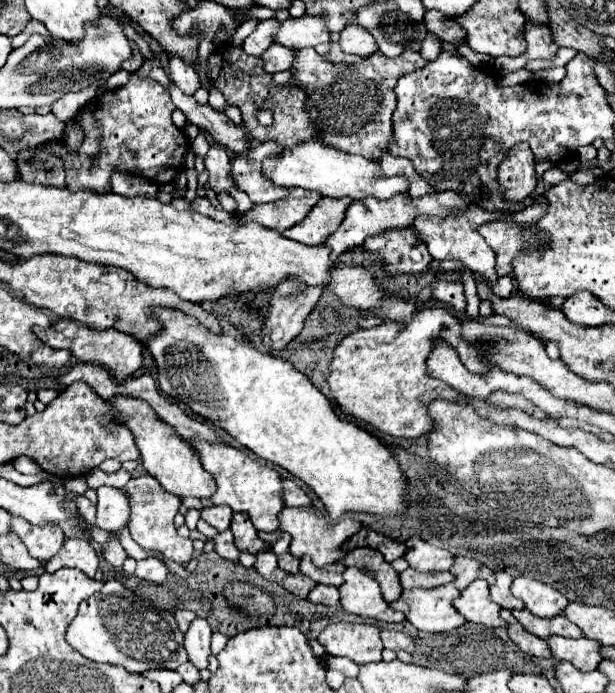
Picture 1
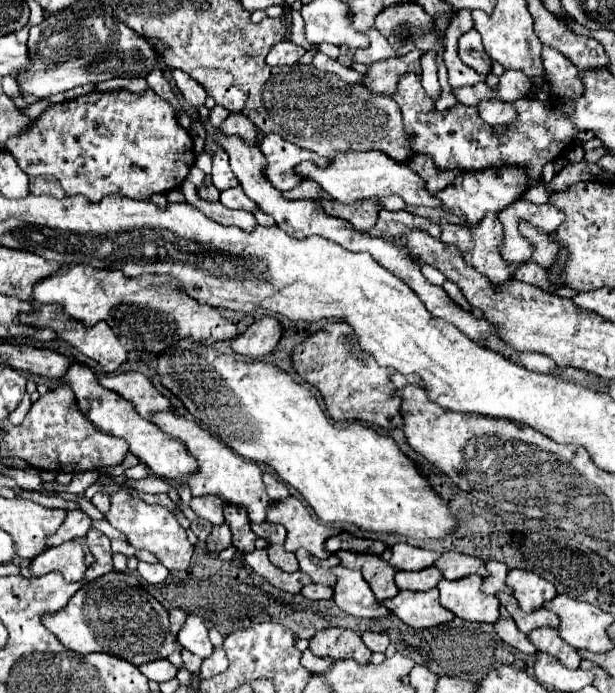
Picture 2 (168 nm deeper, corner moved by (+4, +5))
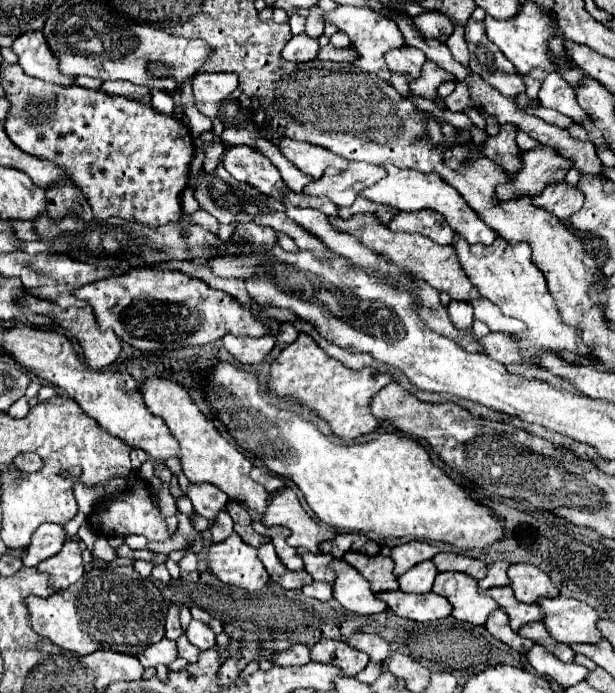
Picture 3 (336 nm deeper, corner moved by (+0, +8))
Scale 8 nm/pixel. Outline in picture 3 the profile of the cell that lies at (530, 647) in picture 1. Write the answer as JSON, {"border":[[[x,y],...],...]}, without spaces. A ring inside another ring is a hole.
{"border":[[[494,609],[490,615],[488,615],[488,621],[484,623],[484,627],[488,629],[488,633],[492,637],[496,637],[498,641],[506,643],[508,647],[512,647],[514,651],[518,653],[528,653],[532,649],[532,641],[528,639],[520,639],[520,635],[516,635],[516,631],[512,631],[508,627],[508,615],[502,611],[502,609]]]}

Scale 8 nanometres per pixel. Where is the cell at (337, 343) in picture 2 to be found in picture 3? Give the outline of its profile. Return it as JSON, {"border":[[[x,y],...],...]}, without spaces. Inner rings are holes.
{"border":[[[300,333],[298,339],[282,349],[278,359],[270,365],[268,393],[276,397],[290,397],[318,417],[328,421],[330,431],[340,439],[356,439],[376,429],[378,421],[370,413],[370,399],[392,381],[390,375],[380,375],[376,369],[352,371],[346,367],[326,367],[326,353],[316,341]]]}

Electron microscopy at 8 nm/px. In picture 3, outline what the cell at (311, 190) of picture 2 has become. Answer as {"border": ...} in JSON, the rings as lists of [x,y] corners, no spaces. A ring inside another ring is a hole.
{"border":[[[352,161],[346,171],[334,171],[328,169],[318,181],[312,181],[310,185],[304,187],[306,195],[324,195],[338,207],[350,207],[356,199],[356,195],[380,181],[386,175],[386,171],[380,165],[370,165],[370,163],[356,163]],[[338,173],[338,175],[330,175]],[[332,179],[332,185],[330,185]]]}

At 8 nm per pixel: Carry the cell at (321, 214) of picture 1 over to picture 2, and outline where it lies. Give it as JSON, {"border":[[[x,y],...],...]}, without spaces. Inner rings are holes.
{"border":[[[320,198],[318,206],[330,216],[350,222],[352,228],[358,232],[368,232],[378,218],[376,200],[356,200],[352,204],[344,204],[344,202]]]}

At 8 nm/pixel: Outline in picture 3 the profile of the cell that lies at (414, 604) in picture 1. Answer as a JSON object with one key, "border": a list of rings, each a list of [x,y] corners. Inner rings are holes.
{"border":[[[386,591],[386,593],[378,593],[376,597],[382,599],[398,617],[420,621],[420,623],[444,619],[452,613],[450,603],[432,591],[424,595],[414,595],[404,591]]]}

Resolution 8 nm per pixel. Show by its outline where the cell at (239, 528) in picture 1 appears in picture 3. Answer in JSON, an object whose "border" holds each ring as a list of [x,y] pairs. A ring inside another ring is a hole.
{"border":[[[230,501],[226,505],[226,513],[234,519],[234,531],[244,539],[244,543],[248,543],[252,547],[260,547],[260,545],[270,541],[270,537],[262,537],[252,529],[252,519],[250,519],[248,511],[240,503]]]}

